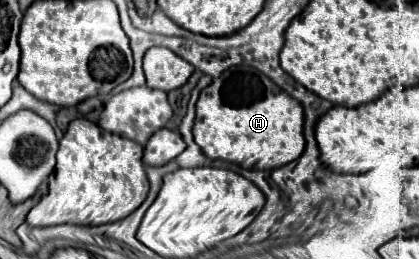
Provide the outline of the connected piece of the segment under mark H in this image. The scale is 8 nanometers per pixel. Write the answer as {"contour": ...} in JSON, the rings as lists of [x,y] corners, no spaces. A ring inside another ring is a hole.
{"contour":[[[232,68],[222,76],[212,80],[198,98],[196,104],[196,122],[194,122],[194,140],[204,152],[204,156],[212,160],[226,160],[238,164],[240,168],[254,170],[274,170],[292,160],[296,160],[304,152],[304,136],[302,136],[304,112],[298,100],[290,98],[280,86],[276,86],[270,78],[266,78],[260,70],[254,68]]]}

